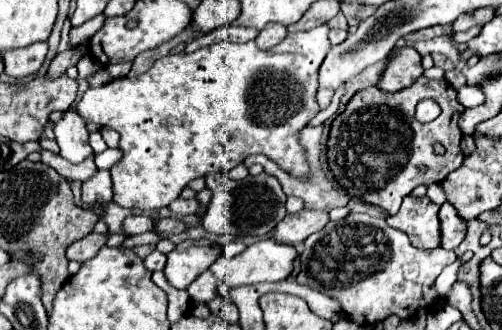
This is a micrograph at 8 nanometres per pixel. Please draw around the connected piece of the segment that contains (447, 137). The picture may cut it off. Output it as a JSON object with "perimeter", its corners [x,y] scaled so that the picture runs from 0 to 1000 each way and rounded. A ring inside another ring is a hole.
{"perimeter":[[[841,230],[817,267],[785,285],[757,267],[729,267],[713,279],[689,333],[661,370],[653,418],[657,515],[697,594],[757,624],[773,648],[789,648],[801,600],[813,594],[829,564],[880,552],[924,485],[916,448],[920,400],[912,394],[912,358],[920,339],[924,321],[908,303],[908,273],[888,242],[853,242]],[[845,297],[869,303],[880,327],[880,345],[853,376],[837,376],[825,358],[825,327]],[[869,430],[888,448],[880,473],[865,467]]]}

